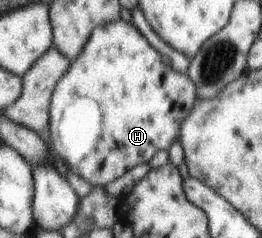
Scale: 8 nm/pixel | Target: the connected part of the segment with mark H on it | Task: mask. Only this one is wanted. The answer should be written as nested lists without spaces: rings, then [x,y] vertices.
[[[116,20],[112,24],[104,24],[104,27],[98,27],[92,32],[92,36],[88,38],[88,42],[84,46],[80,55],[71,61],[68,71],[62,76],[62,79],[56,84],[54,93],[52,94],[50,111],[49,111],[49,130],[50,130],[50,144],[52,146],[53,155],[56,159],[62,159],[64,164],[72,173],[83,178],[93,187],[105,187],[107,184],[122,177],[127,171],[133,167],[149,163],[156,155],[156,152],[169,152],[170,146],[174,140],[179,140],[180,126],[184,120],[188,118],[195,104],[196,88],[192,80],[188,78],[187,74],[180,73],[173,70],[171,66],[166,66],[162,63],[162,55],[150,46],[146,38],[142,36],[138,28],[126,20]]]

